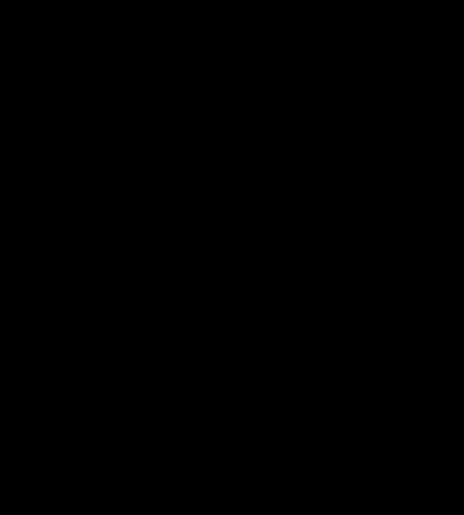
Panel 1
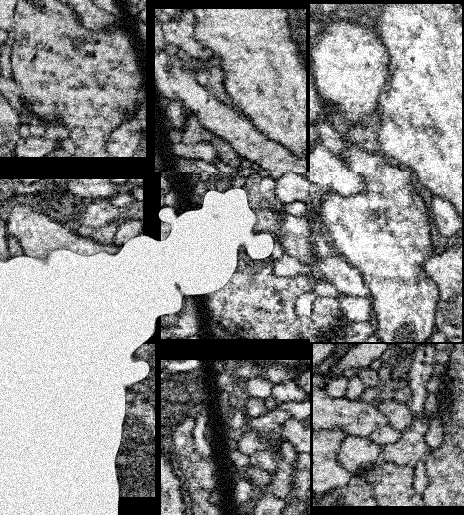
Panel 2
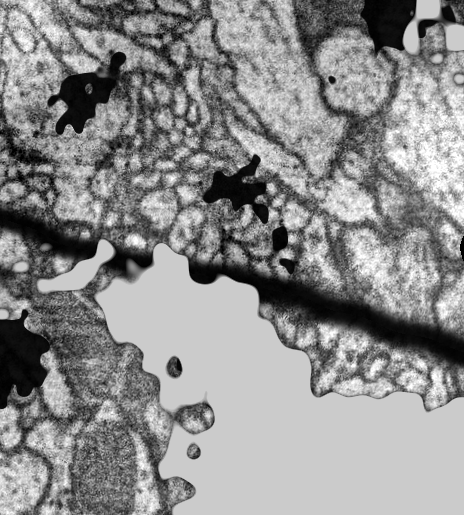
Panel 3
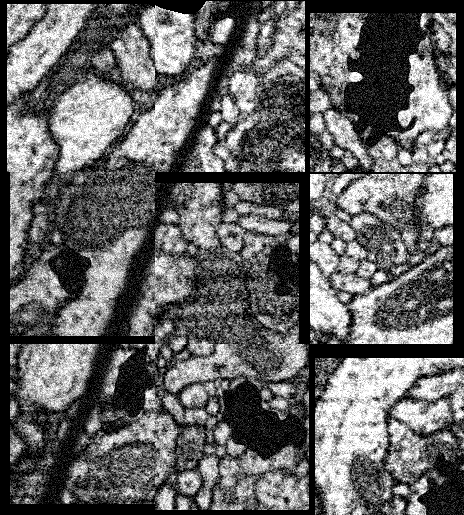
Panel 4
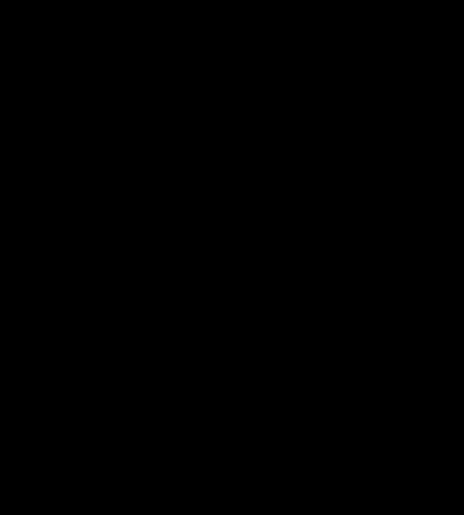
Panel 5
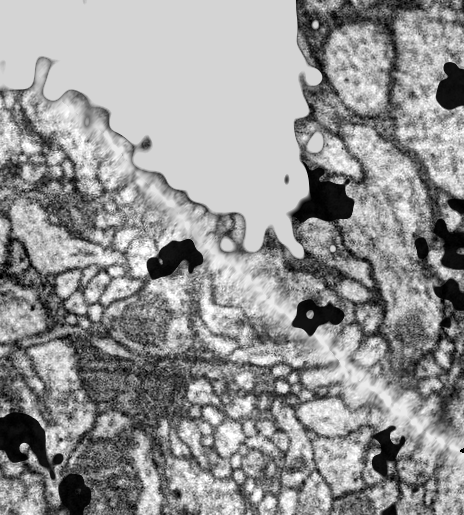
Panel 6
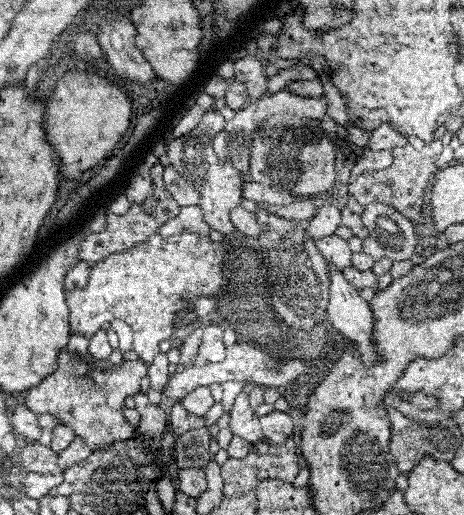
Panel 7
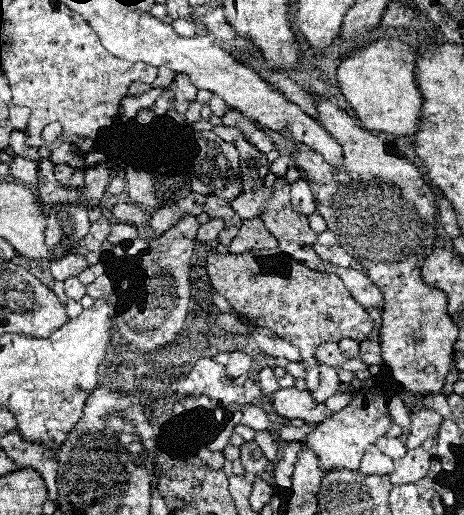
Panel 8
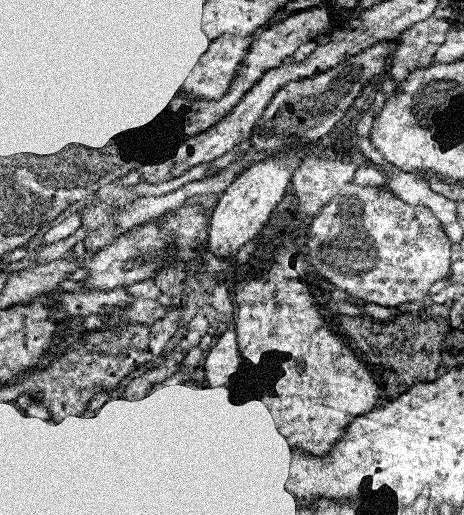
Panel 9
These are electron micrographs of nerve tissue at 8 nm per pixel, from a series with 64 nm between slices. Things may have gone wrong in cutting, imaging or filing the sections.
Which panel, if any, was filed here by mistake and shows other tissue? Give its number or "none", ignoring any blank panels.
9

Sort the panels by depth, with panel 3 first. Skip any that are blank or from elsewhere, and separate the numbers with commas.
3, 2, 6, 8, 7, 4

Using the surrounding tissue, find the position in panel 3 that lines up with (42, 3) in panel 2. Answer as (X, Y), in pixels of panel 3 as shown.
(31, 40)

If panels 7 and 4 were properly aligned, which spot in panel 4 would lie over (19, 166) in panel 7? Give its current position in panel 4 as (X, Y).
(20, 157)

